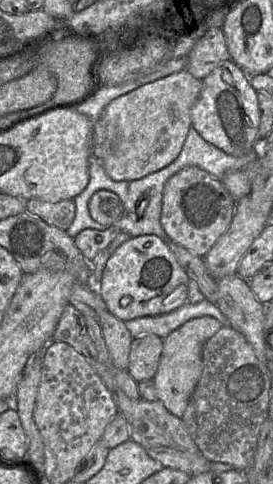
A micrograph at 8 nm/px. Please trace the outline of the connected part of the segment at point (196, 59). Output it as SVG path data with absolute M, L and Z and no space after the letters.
M211 28L194 45L185 69L202 80L220 62L230 60L222 28Z

